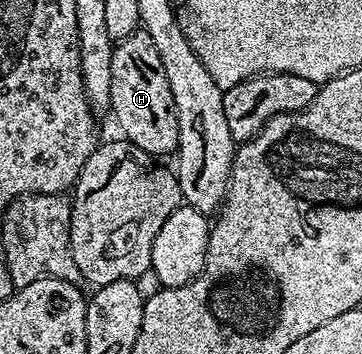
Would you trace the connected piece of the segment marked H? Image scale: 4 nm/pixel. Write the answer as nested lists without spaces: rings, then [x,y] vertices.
[[[137,31],[126,39],[115,42],[110,59],[110,110],[116,116],[123,140],[134,143],[153,159],[175,154],[178,147],[178,115],[174,95],[170,95],[170,82],[162,68],[162,59],[154,48],[154,39]]]

